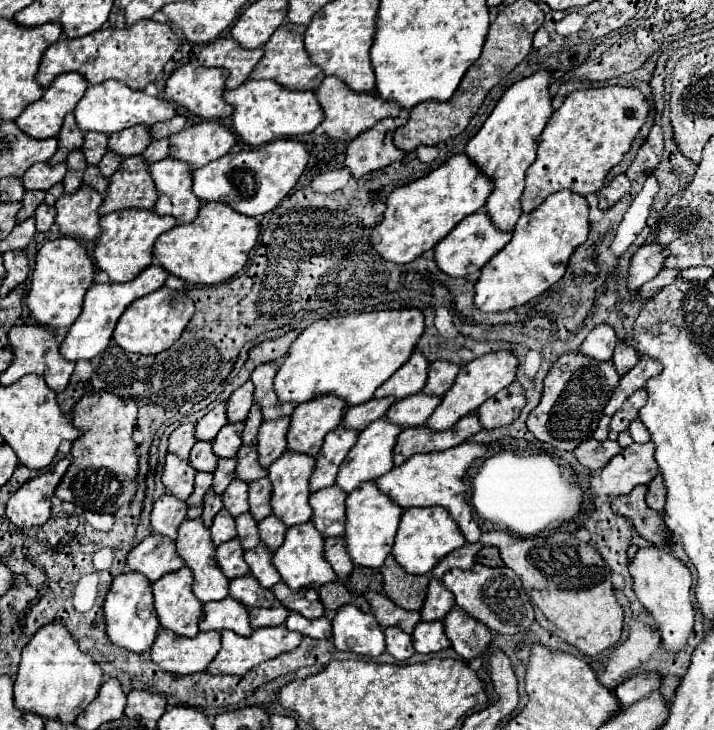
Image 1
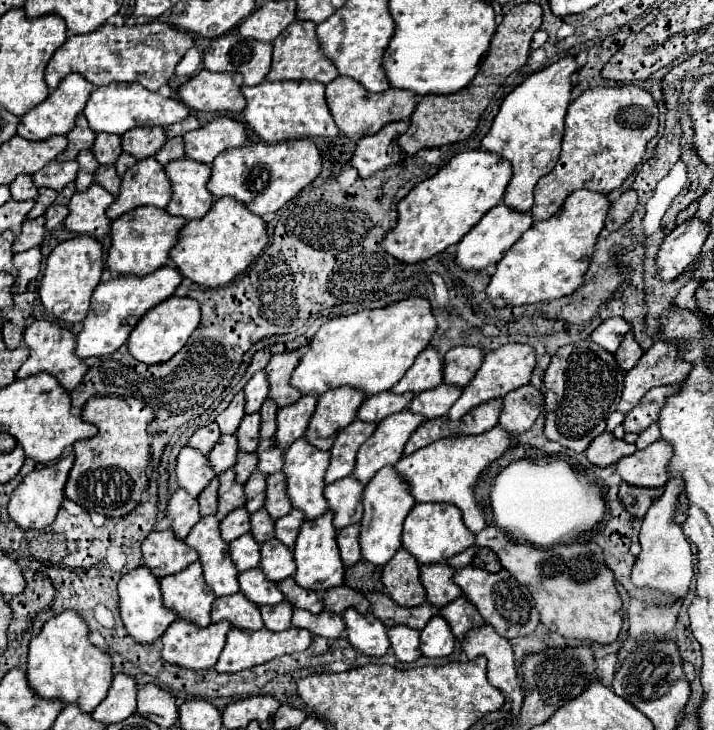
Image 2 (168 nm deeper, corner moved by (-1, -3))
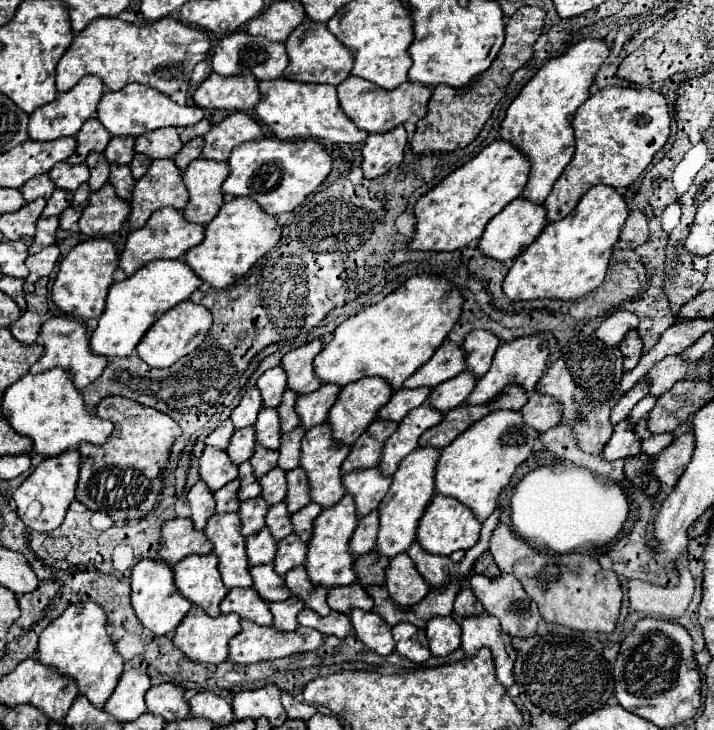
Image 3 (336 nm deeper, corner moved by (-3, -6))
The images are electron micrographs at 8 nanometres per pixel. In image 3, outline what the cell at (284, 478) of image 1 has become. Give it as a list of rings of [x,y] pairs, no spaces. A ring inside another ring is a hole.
[[[327,422],[317,424],[307,430],[301,446],[301,466],[305,466],[305,472],[309,476],[309,486],[311,486],[311,500],[321,504],[323,508],[329,508],[337,504],[345,496],[345,486],[341,482],[341,464],[347,458],[351,446],[341,444],[333,440],[331,436],[331,426]]]

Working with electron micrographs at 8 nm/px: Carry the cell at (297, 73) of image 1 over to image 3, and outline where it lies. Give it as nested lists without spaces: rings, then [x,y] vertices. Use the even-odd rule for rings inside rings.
[[[303,20],[285,42],[289,52],[289,66],[283,72],[283,78],[297,82],[313,82],[313,84],[333,84],[339,86],[345,78],[351,76],[353,56],[351,52],[329,32],[327,24]]]

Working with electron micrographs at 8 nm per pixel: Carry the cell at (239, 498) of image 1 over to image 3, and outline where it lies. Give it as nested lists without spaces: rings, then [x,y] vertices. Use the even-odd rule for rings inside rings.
[[[273,468],[271,472],[267,472],[261,480],[263,492],[261,496],[265,496],[267,504],[277,504],[285,500],[285,492],[287,492],[287,480],[285,480],[285,470],[281,468]]]

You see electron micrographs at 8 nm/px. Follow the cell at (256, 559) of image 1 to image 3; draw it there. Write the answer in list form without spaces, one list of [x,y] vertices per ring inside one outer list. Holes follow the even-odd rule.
[[[289,534],[287,538],[283,538],[283,540],[279,542],[277,556],[275,556],[275,560],[273,560],[275,570],[277,570],[281,576],[285,576],[291,568],[295,568],[295,566],[299,566],[299,564],[305,562],[307,550],[309,550],[307,544],[303,544],[297,534]]]

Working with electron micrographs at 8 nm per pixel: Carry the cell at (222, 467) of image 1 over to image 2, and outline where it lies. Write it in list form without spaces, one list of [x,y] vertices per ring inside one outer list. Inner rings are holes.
[[[237,453],[237,463],[233,467],[235,471],[235,481],[237,483],[245,483],[247,477],[255,471],[255,453]]]

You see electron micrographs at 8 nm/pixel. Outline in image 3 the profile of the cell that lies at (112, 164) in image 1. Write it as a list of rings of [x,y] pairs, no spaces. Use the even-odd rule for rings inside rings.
[[[135,154],[135,158],[133,158],[133,162],[131,162],[129,168],[131,168],[131,172],[133,172],[133,178],[139,180],[141,176],[147,174],[149,166],[151,166],[151,158],[147,158],[145,154]]]

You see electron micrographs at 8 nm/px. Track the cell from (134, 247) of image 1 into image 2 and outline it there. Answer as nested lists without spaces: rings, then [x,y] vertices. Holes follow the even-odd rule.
[[[137,207],[111,221],[111,247],[107,269],[111,275],[149,275],[167,263],[169,249],[177,243],[177,233],[185,225],[183,217],[173,217],[159,207]]]

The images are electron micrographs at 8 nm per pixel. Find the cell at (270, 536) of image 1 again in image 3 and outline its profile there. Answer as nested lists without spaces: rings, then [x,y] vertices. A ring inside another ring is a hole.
[[[309,504],[307,508],[295,512],[291,516],[291,522],[293,522],[293,530],[295,534],[303,540],[303,542],[309,542],[311,540],[311,534],[313,534],[313,522],[315,518],[319,516],[321,512],[321,506],[319,504]]]

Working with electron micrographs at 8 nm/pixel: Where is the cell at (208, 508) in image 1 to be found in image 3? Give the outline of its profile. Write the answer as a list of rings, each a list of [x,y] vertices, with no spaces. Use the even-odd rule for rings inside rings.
[[[249,460],[243,462],[239,468],[241,468],[241,472],[239,472],[239,480],[241,480],[241,500],[259,496],[259,494],[261,494],[261,484],[259,484],[259,480],[255,478],[253,466],[249,464]]]

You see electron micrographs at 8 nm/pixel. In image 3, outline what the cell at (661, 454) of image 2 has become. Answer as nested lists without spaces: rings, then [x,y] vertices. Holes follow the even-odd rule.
[[[693,434],[679,436],[669,448],[665,448],[659,456],[655,456],[651,474],[655,474],[661,484],[673,488],[681,478],[681,474],[685,472],[687,464],[691,462],[693,452],[695,452]]]

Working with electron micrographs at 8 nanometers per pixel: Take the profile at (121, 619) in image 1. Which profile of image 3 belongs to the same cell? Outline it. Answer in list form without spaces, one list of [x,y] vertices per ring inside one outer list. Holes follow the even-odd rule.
[[[143,558],[135,564],[133,568],[133,576],[131,576],[131,604],[135,608],[137,618],[141,620],[141,624],[151,630],[157,636],[169,634],[173,632],[179,622],[185,618],[185,614],[189,612],[189,608],[193,604],[189,604],[191,600],[185,600],[179,590],[173,584],[173,568],[163,562],[163,560],[149,560]]]

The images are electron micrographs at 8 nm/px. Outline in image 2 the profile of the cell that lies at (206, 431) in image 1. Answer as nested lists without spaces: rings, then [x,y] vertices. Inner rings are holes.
[[[237,393],[237,395],[233,397],[233,401],[229,403],[229,407],[217,415],[215,423],[219,425],[221,435],[233,435],[233,433],[235,433],[235,429],[239,427],[239,421],[245,417],[243,407],[245,407],[243,393]]]

